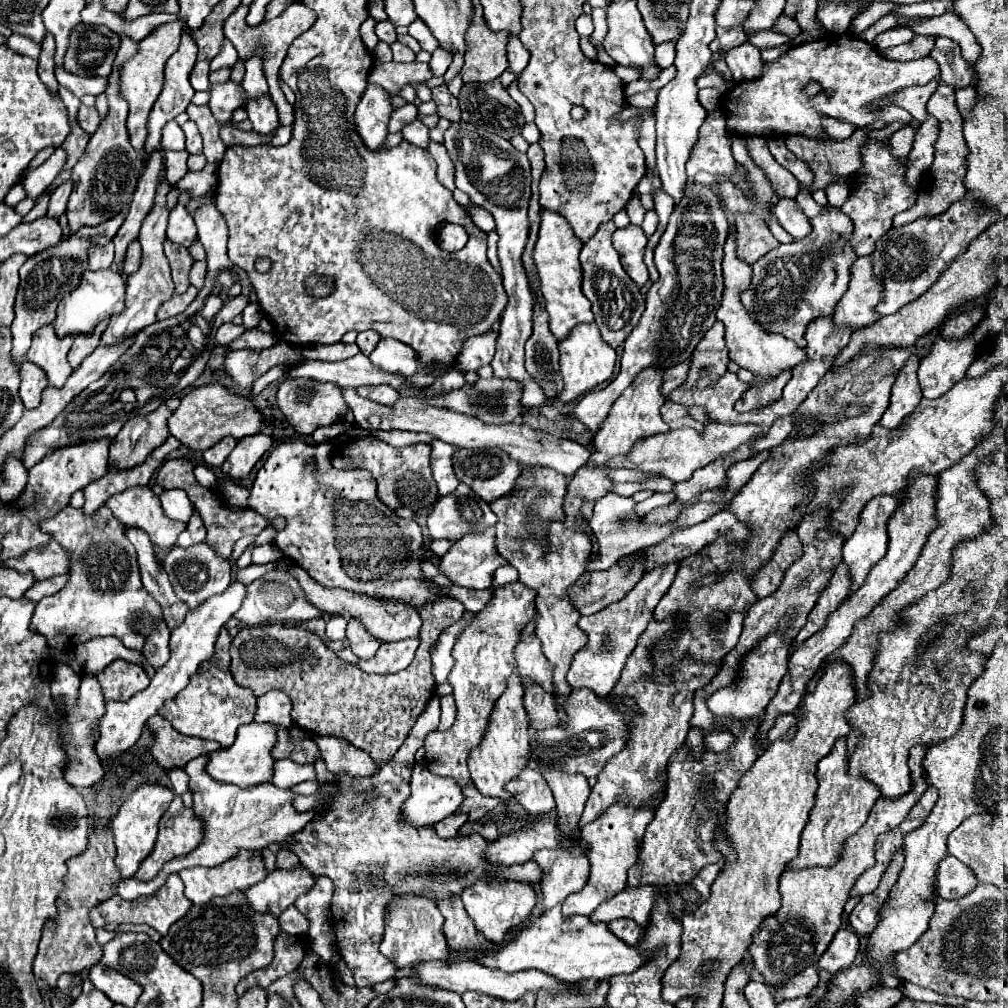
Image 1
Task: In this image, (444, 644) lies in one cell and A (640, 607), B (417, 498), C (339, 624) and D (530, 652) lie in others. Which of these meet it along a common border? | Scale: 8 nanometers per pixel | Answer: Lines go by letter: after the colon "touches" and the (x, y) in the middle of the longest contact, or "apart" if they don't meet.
A: apart
B: apart
C: apart
D: apart

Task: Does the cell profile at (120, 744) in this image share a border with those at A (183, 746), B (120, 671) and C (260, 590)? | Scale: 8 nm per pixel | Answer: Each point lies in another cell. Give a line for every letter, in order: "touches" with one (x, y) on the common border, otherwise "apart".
A: touches (149, 719)
B: touches (133, 694)
C: touches (242, 601)

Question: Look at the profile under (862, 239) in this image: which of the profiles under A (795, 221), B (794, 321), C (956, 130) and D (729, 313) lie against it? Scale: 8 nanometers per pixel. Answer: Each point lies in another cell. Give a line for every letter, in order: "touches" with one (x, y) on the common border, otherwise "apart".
A: apart
B: touches (852, 231)
C: touches (904, 210)
D: apart

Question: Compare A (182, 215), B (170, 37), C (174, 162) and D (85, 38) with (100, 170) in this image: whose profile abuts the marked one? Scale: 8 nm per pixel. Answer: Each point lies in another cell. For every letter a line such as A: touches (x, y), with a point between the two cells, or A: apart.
A: apart
B: touches (126, 101)
C: apart
D: touches (115, 57)

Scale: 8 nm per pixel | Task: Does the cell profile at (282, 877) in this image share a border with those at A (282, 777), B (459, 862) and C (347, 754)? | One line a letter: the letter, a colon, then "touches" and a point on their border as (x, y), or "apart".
A: apart
B: touches (307, 868)
C: apart

